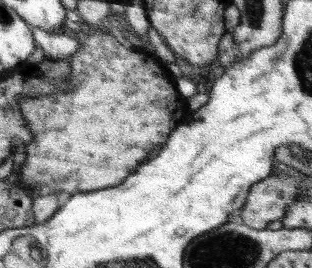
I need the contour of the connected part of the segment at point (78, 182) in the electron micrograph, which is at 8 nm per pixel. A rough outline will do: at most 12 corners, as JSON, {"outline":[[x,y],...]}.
{"outline":[[103,26],[18,99],[26,188],[118,186],[192,114]]}

